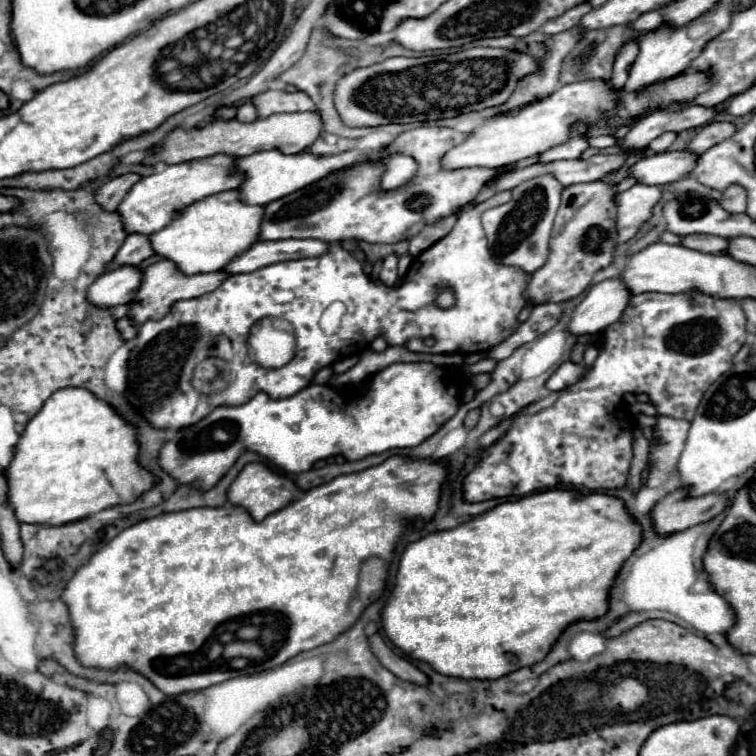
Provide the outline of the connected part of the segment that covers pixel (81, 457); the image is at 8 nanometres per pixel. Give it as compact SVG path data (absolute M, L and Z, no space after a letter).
M59 388L43 404L43 408L27 422L15 446L15 456L9 468L3 470L7 478L7 504L13 508L17 522L61 526L83 520L117 504L131 504L139 494L149 490L157 478L137 464L139 444L135 428L115 414L115 410L93 396L85 388Z

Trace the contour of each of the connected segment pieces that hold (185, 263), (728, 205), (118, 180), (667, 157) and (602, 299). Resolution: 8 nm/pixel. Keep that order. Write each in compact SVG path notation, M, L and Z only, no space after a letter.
M219 192L193 202L177 210L171 222L149 236L149 244L155 256L171 260L181 274L193 276L203 272L217 272L227 258L235 258L239 250L255 244L255 230L259 230L259 210L261 206L243 206L235 202L235 192Z
M731 184L731 186L723 192L719 204L721 204L725 210L731 210L731 212L735 212L735 214L737 214L737 212L745 212L745 208L747 208L747 192L745 192L745 188L739 186L739 184Z
M135 172L107 178L107 180L93 192L93 198L95 198L95 202L97 202L105 212L113 212L115 206L119 206L119 202L123 200L123 194L127 194L127 190L129 190L135 182L139 182L139 180L141 180L141 176L135 174Z
M687 150L681 152L663 152L663 154L651 154L643 156L639 162L629 166L629 174L639 184L669 184L675 180L681 180L687 176L687 170L691 170L691 162L695 162L695 154L687 154Z
M615 278L591 286L583 302L573 310L567 332L573 336L601 334L611 322L619 320L627 298L631 298L631 294L623 294L623 286L619 286Z

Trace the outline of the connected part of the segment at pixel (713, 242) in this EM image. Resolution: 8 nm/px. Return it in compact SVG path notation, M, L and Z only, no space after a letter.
M687 234L681 238L681 246L705 254L719 254L723 252L723 246L727 246L727 240L719 236L707 236L707 234Z

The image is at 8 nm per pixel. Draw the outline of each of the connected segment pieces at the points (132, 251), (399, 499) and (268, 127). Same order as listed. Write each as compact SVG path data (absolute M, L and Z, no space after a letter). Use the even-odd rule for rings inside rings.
M129 234L105 270L111 272L121 266L137 266L139 262L143 262L143 258L149 258L149 256L151 256L151 250L147 250L147 236Z
M391 456L385 462L381 462L379 466L371 466L367 470L353 472L353 474L343 474L343 476L333 478L327 484L307 490L299 500L269 514L263 522L255 522L243 508L221 506L221 508L195 508L195 510L185 510L185 512L175 512L175 514L161 514L159 518L143 520L143 522L137 522L137 524L125 528L113 540L103 544L91 556L91 560L75 572L75 576L67 582L67 586L61 594L61 600L67 604L67 610L69 610L69 620L71 620L71 628L73 628L73 652L75 652L77 662L81 666L101 668L101 670L117 670L121 666L127 666L127 668L139 672L141 676L145 676L147 680L151 680L161 692L175 696L175 694L183 694L189 690L195 690L195 692L205 690L213 684L221 684L221 682L241 676L241 674L279 666L305 650L313 650L317 646L331 642L335 638L335 634L339 634L339 630L347 630L347 626L351 626L351 622L355 622L359 618L359 614L363 612L363 608L369 602L373 602L377 596L381 596L383 586L385 586L385 578L387 578L387 566L393 558L393 548L395 548L397 540L405 532L407 522L415 522L417 526L421 526L423 522L433 518L433 514L437 510L439 490L445 480L445 474L447 474L447 466L441 462L421 462L421 460L405 460L403 456ZM253 612L275 612L275 614L281 614L287 618L287 628L289 628L287 646L281 646L275 656L261 662L259 666L249 666L247 670L233 670L229 666L211 670L211 666L205 666L205 662L183 660L183 656L197 652L205 644L207 636L211 636L211 632L219 624L223 624L231 618L237 618L237 616L253 614Z
M299 112L299 114L273 114L271 118L257 118L255 122L243 124L235 120L219 120L211 122L203 130L195 130L195 126L179 126L175 128L159 146L163 146L163 154L159 158L151 158L151 152L145 158L145 164L165 162L179 164L187 160L207 158L215 154L227 156L243 156L253 154L255 150L271 150L271 146L279 146L279 150L287 150L287 154L295 154L295 150L307 150L323 130L323 122L319 122L319 114L315 112Z

